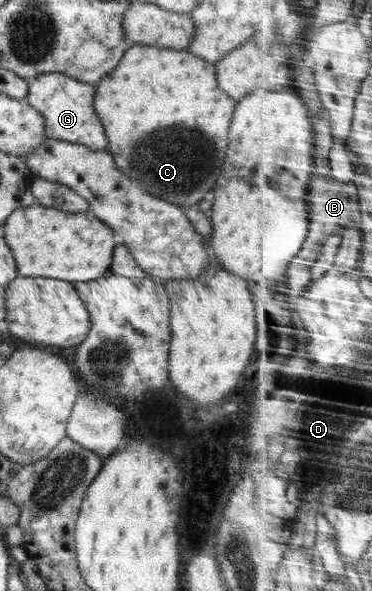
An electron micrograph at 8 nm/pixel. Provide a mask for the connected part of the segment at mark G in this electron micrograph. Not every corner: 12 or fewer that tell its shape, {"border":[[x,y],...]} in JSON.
{"border":[[58,72],[28,82],[46,138],[107,150],[96,86]]}

